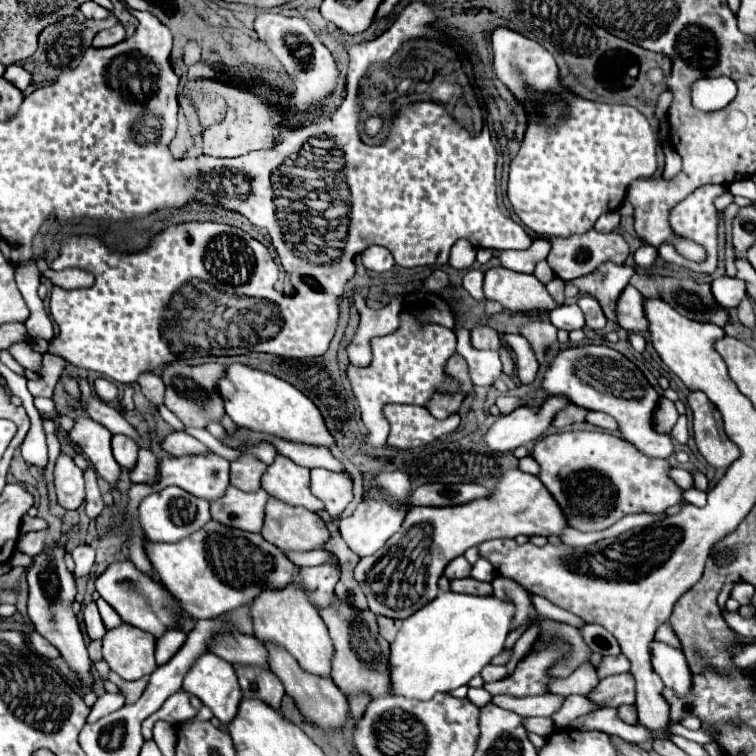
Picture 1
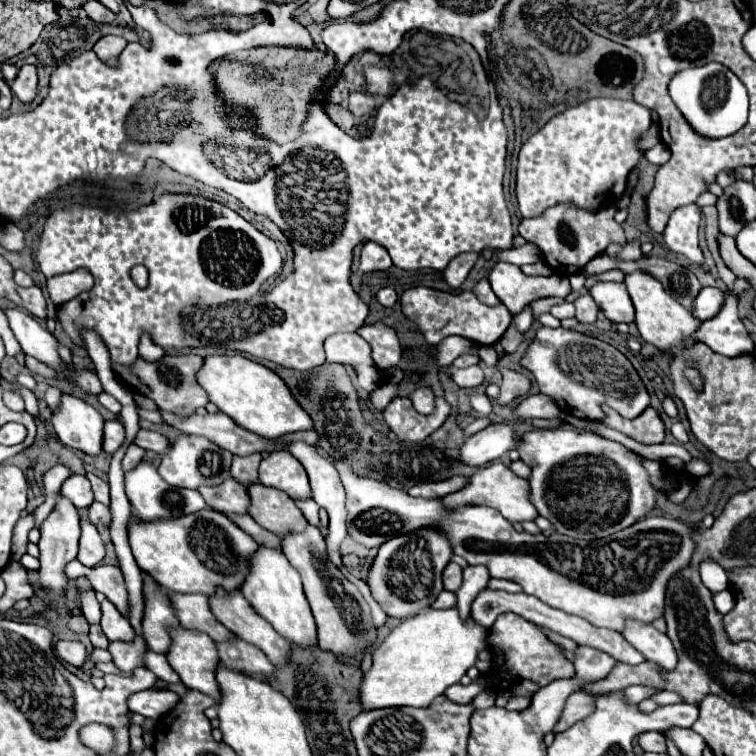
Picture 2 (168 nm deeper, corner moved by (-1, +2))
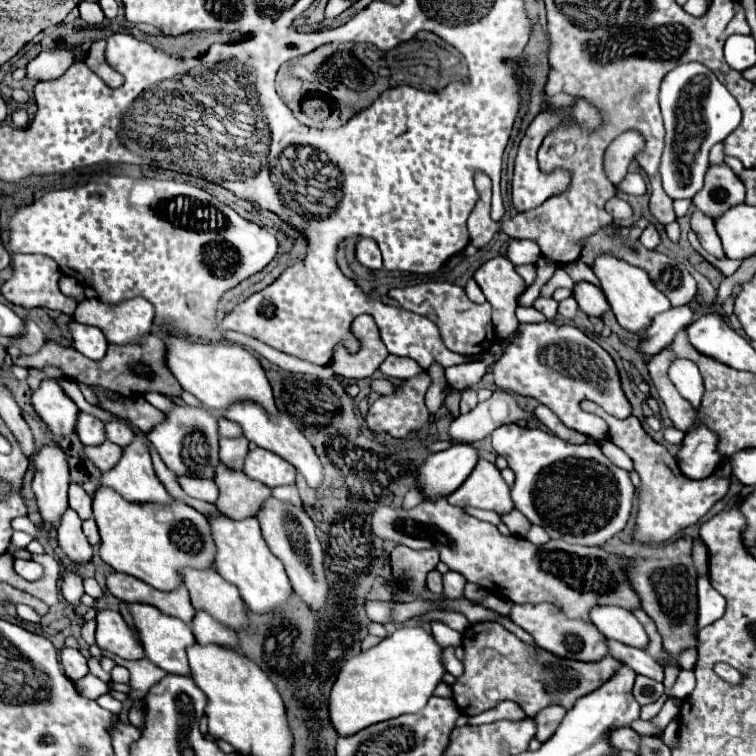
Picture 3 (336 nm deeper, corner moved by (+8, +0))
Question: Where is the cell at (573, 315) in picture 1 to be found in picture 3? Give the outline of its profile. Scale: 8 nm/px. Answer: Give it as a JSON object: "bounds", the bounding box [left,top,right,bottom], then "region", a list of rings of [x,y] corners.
{"bounds":[532,296,558,320],"region":[[[538,296],[532,304],[536,310],[540,310],[548,320],[554,320],[556,312],[558,312],[558,302],[554,298],[544,298],[544,296]]]}

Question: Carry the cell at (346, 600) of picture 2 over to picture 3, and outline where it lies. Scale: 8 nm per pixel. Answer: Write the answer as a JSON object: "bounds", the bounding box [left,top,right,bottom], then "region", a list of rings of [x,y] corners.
{"bounds":[256,496,328,612],"region":[[[274,496],[262,504],[260,514],[256,516],[260,520],[262,536],[270,548],[270,552],[284,562],[286,574],[292,582],[292,588],[296,594],[316,612],[322,612],[328,604],[328,580],[324,576],[324,552],[316,538],[316,526],[306,514],[304,508],[294,506],[290,502],[276,500]]]}

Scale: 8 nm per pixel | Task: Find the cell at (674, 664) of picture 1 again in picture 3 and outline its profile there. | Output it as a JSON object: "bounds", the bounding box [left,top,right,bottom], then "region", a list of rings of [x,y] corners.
{"bounds":[590,606,648,650],"region":[[[594,606],[594,610],[590,612],[590,622],[610,640],[614,638],[626,646],[642,650],[648,646],[648,636],[644,632],[644,626],[626,608]]]}

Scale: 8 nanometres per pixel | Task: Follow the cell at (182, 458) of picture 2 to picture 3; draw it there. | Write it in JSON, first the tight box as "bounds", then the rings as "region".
{"bounds":[148,404,220,478],"region":[[[176,404],[172,410],[164,414],[166,414],[166,422],[160,422],[160,426],[154,426],[154,430],[148,432],[148,440],[154,444],[164,464],[174,474],[214,478],[214,468],[220,462],[218,458],[218,438],[220,438],[218,416],[204,406],[186,406],[186,404]]]}

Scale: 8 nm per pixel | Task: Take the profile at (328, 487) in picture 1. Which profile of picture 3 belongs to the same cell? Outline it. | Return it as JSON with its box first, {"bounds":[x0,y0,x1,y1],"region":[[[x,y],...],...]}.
{"bounds":[220,400,322,490],"region":[[[252,400],[236,402],[236,404],[230,406],[228,410],[224,410],[220,416],[226,418],[226,420],[230,420],[230,422],[236,422],[236,424],[242,428],[244,436],[246,436],[250,442],[254,442],[256,446],[266,448],[266,450],[270,450],[270,452],[282,456],[284,460],[288,460],[296,470],[300,470],[300,472],[304,474],[306,482],[308,482],[314,490],[320,486],[320,482],[322,482],[322,464],[320,464],[320,460],[318,460],[314,448],[310,446],[310,442],[308,442],[308,440],[304,438],[304,434],[294,426],[294,422],[290,422],[290,418],[286,418],[284,414],[272,416],[272,414],[268,414],[262,406],[258,406],[258,404],[252,402]]]}

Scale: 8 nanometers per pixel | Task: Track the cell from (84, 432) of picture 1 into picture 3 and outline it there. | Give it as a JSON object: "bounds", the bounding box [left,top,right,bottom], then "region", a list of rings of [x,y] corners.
{"bounds":[32,380,78,436],"region":[[[44,380],[32,394],[32,404],[40,418],[48,424],[52,434],[68,436],[74,434],[74,424],[78,418],[78,406],[66,396],[54,380]]]}

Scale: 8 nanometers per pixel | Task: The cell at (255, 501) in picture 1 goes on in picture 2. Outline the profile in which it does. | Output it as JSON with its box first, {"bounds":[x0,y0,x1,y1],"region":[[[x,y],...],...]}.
{"bounds":[199,478,251,514],"region":[[[227,478],[223,484],[213,488],[203,486],[199,488],[199,492],[211,510],[223,514],[247,514],[247,508],[251,506],[251,496],[247,496],[247,488],[233,478]]]}

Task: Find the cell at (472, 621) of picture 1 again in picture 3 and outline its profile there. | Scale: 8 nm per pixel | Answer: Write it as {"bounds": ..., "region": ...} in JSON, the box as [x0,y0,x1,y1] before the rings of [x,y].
{"bounds":[328,626,446,736],"region":[[[404,626],[378,646],[346,660],[328,698],[328,714],[330,724],[336,728],[334,732],[338,736],[350,736],[366,726],[420,712],[446,672],[440,656],[442,648],[432,634],[422,626]]]}

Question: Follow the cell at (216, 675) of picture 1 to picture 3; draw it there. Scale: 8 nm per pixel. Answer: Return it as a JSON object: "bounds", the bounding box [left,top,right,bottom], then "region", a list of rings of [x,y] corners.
{"bounds":[130,604,196,676],"region":[[[130,604],[130,614],[132,614],[132,620],[134,620],[134,628],[136,628],[138,636],[140,636],[140,642],[144,646],[146,658],[150,658],[156,666],[160,666],[162,670],[166,670],[170,674],[190,676],[188,658],[186,658],[186,646],[192,646],[196,642],[190,626],[186,626],[178,618],[170,618],[170,616],[162,614],[156,606]]]}

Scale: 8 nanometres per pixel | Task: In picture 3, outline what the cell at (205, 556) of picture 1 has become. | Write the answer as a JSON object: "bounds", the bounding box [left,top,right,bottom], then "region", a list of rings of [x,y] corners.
{"bounds":[92,486,216,590],"region":[[[98,486],[92,496],[92,508],[94,508],[96,526],[100,530],[98,554],[116,572],[126,572],[158,590],[174,590],[182,584],[182,580],[178,576],[178,570],[182,566],[194,566],[198,570],[204,570],[214,564],[216,546],[214,546],[206,516],[200,514],[198,510],[194,510],[192,506],[178,502],[176,498],[172,498],[172,502],[166,506],[158,506],[156,502],[136,504],[136,502],[126,502],[116,490],[110,490],[108,486]]]}

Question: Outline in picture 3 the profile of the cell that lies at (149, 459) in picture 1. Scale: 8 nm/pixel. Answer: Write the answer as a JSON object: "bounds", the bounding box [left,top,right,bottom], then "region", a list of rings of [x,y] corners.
{"bounds":[84,442,122,472],"region":[[[102,442],[98,446],[86,446],[84,454],[88,460],[94,462],[94,466],[100,472],[108,472],[114,466],[114,462],[118,462],[118,458],[122,456],[122,448],[112,442]]]}

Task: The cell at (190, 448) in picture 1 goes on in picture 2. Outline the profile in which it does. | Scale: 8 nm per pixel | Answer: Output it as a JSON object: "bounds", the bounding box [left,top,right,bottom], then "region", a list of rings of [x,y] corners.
{"bounds":[135,430,169,452],"region":[[[139,430],[135,436],[135,444],[145,448],[145,450],[153,450],[153,452],[165,452],[169,448],[169,438],[159,434],[159,432],[151,432],[151,430]]]}

